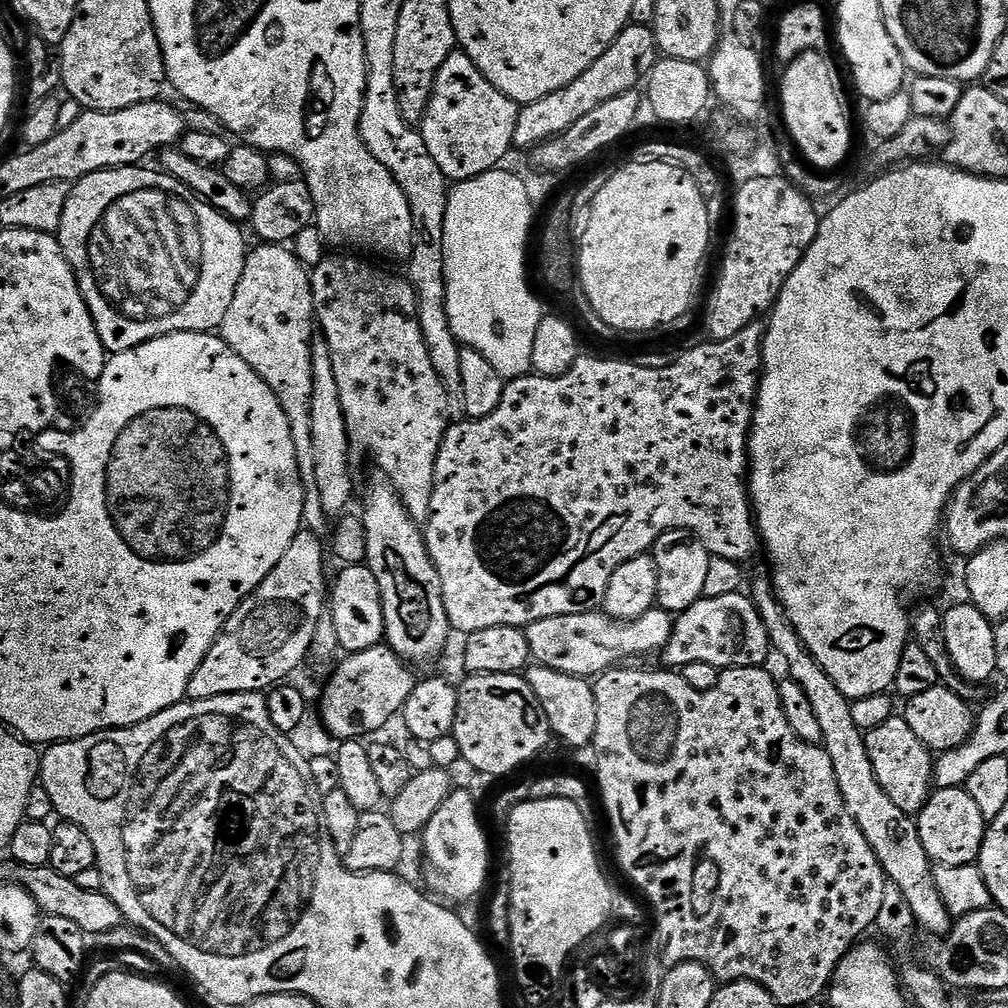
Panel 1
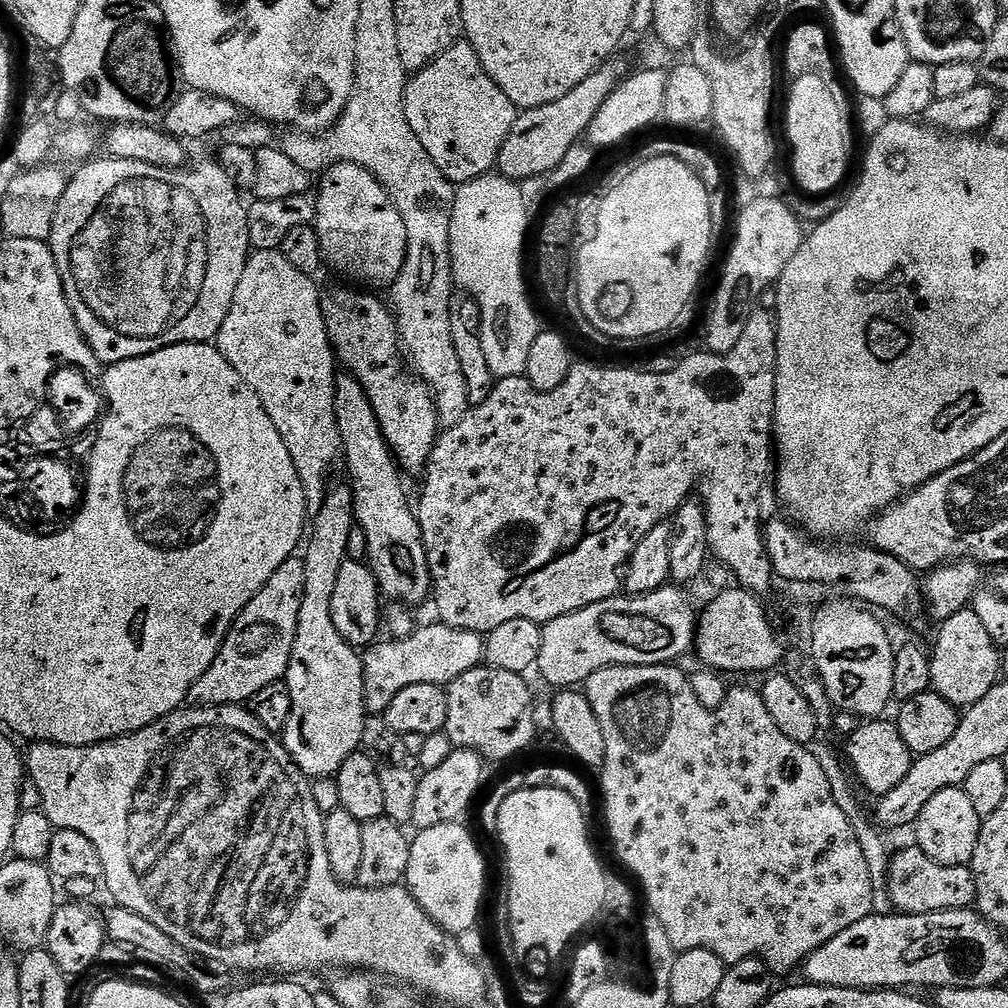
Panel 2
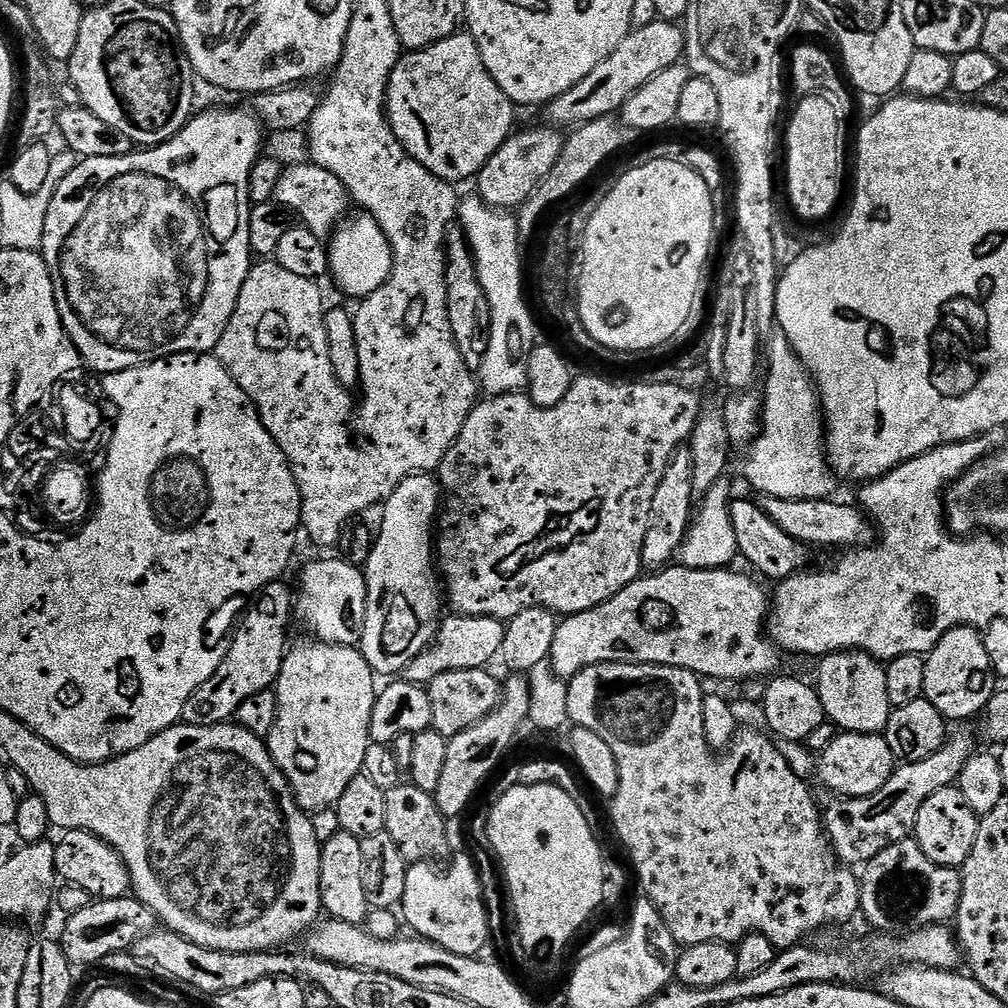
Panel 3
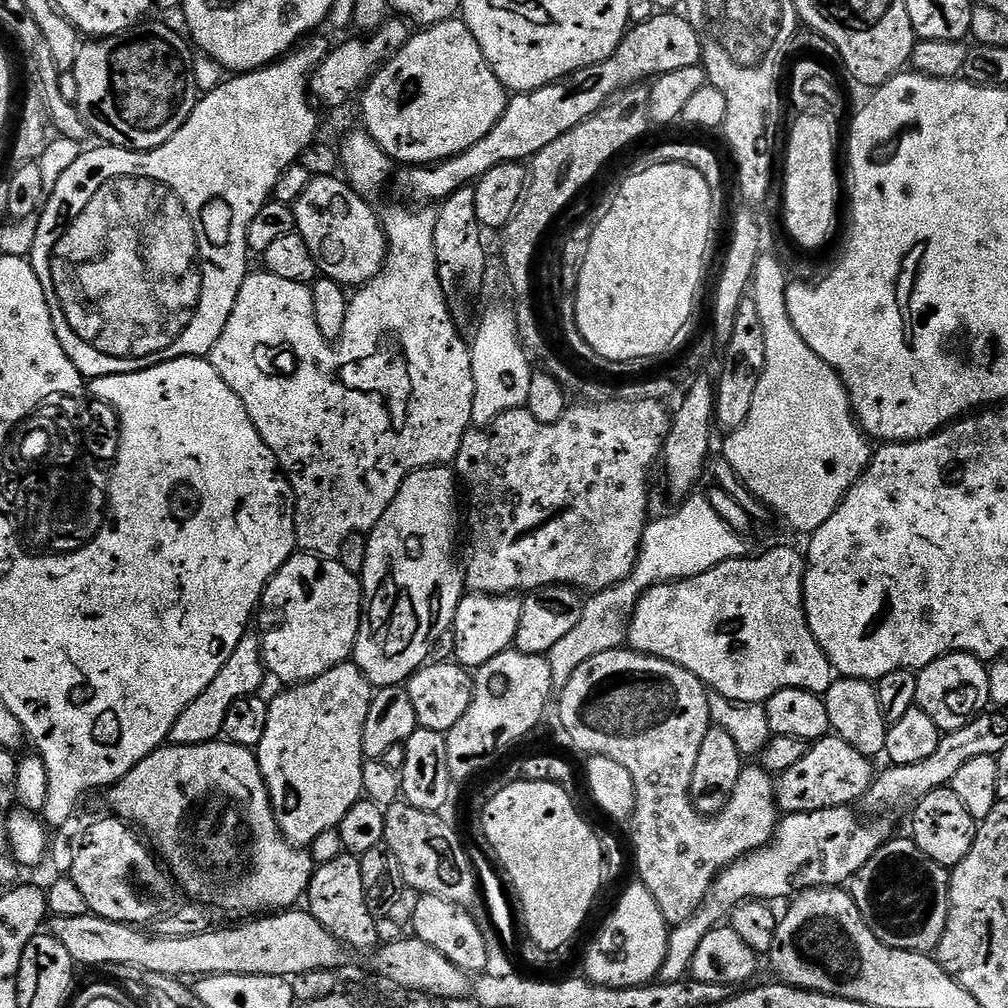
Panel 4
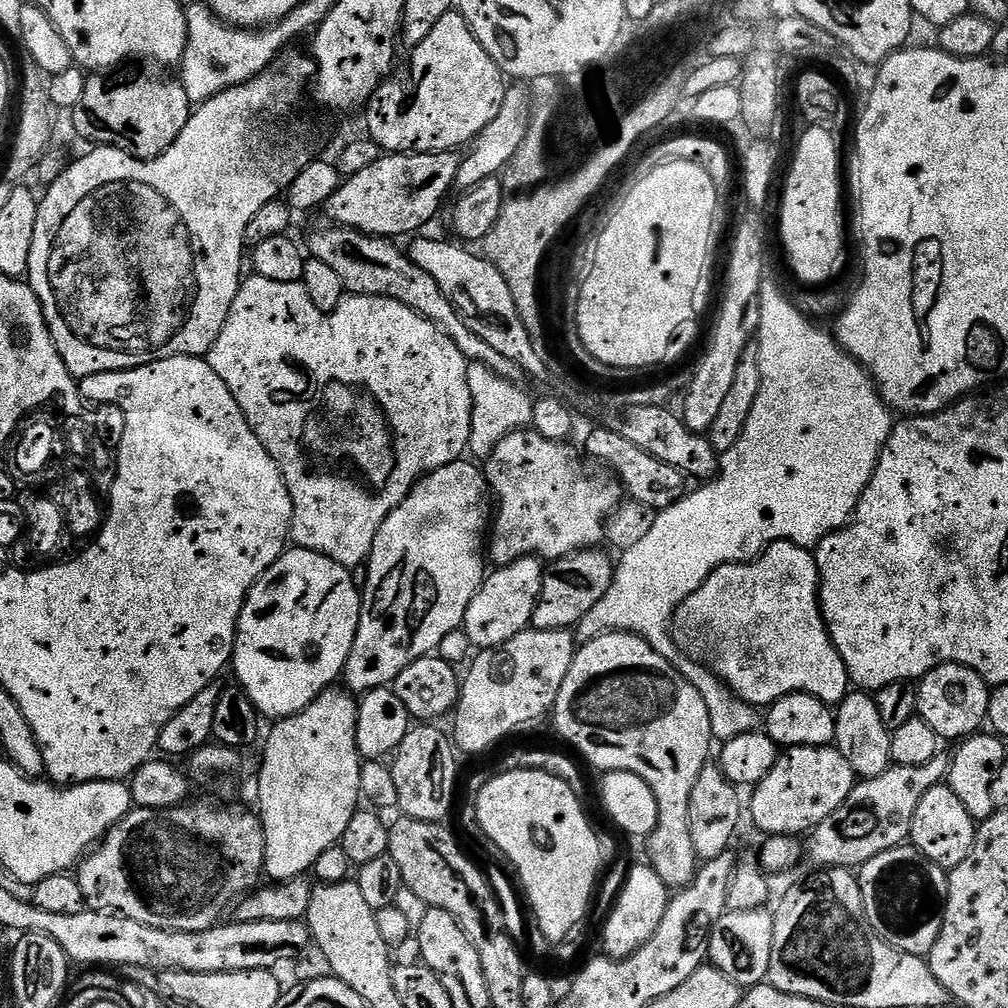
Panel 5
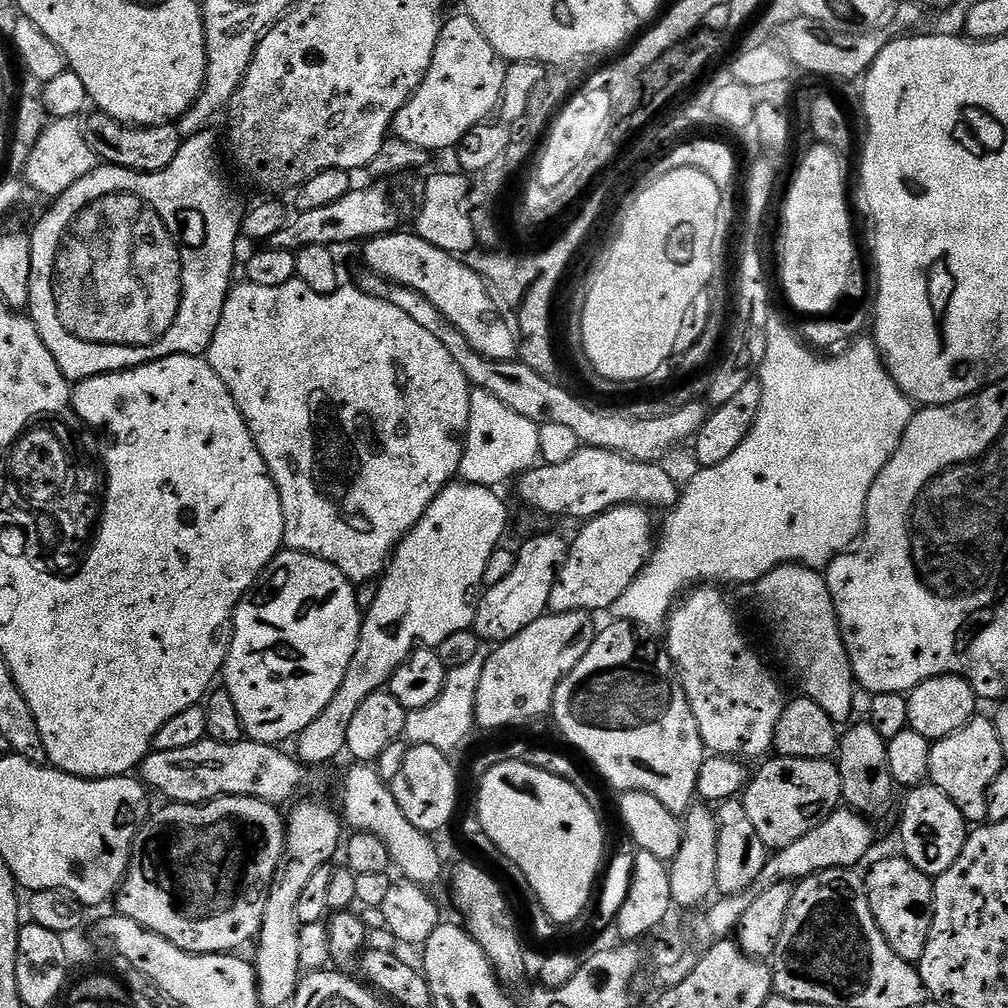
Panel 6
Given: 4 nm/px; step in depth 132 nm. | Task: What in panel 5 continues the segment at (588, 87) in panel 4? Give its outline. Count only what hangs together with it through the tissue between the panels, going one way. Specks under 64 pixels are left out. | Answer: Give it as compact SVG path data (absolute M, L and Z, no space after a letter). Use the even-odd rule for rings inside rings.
M455 151L450 152L393 152L391 154L381 155L378 162L374 162L370 166L366 166L366 170L358 170L358 174L347 177L341 183L340 189L333 194L330 199L326 201L322 209L323 215L329 216L331 223L333 225L342 228L352 228L356 232L361 232L363 236L382 236L385 238L397 238L396 236L408 236L411 237L413 234L411 232L416 232L419 228L424 228L432 219L436 216L436 211L440 208L440 203L448 196L448 191L453 191L454 185L456 183L456 175L458 174L458 166L460 165L461 157L457 155Z

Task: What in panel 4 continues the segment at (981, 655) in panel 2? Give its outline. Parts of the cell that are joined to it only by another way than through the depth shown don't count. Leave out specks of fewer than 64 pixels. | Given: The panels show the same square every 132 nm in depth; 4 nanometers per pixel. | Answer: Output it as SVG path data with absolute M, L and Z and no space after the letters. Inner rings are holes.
M951 652L939 656L930 666L919 669L916 677L918 694L916 707L921 708L938 726L941 733L962 730L974 718L978 718L990 704L990 682L985 661L969 652Z

